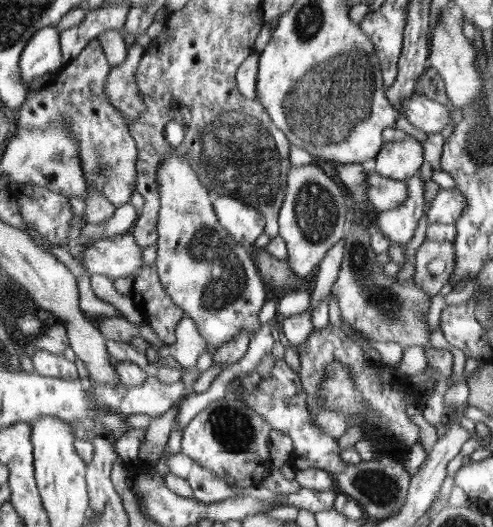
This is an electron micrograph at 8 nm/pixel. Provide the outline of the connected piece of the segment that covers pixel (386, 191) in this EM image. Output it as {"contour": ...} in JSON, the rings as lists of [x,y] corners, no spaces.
{"contour":[[[371,166],[367,167],[367,173],[369,174],[368,198],[378,211],[392,210],[406,202],[409,190],[404,181],[380,176]]]}

